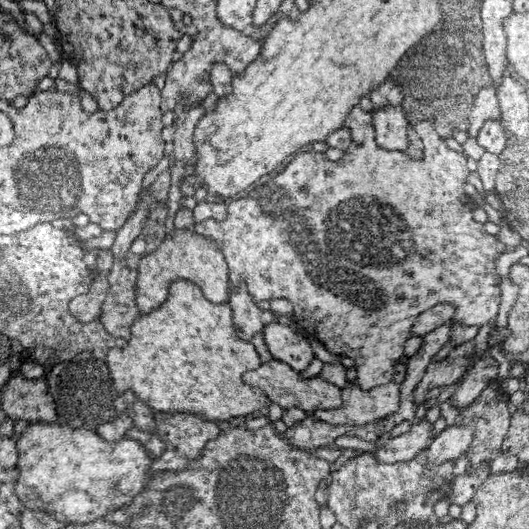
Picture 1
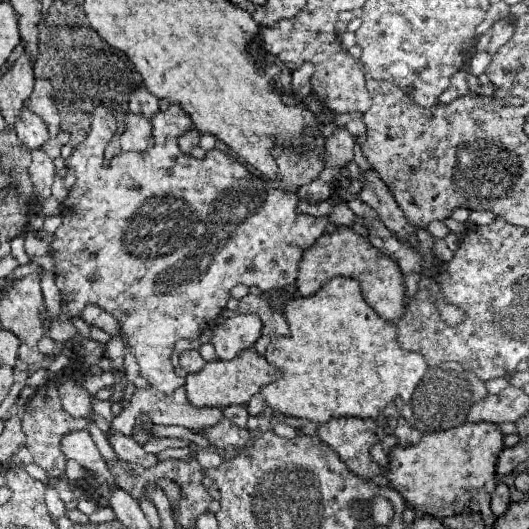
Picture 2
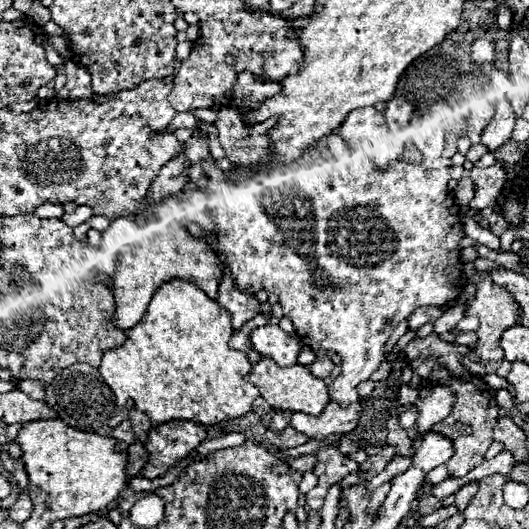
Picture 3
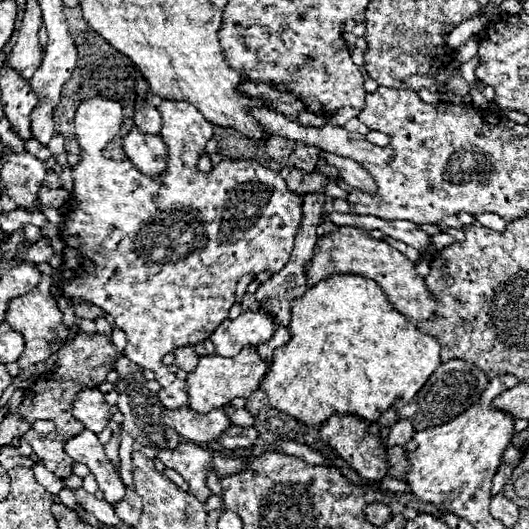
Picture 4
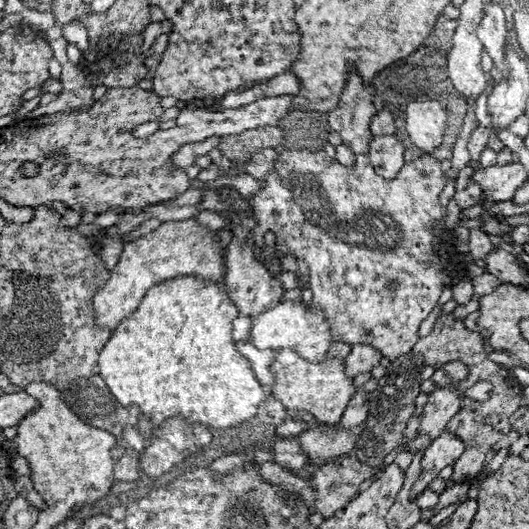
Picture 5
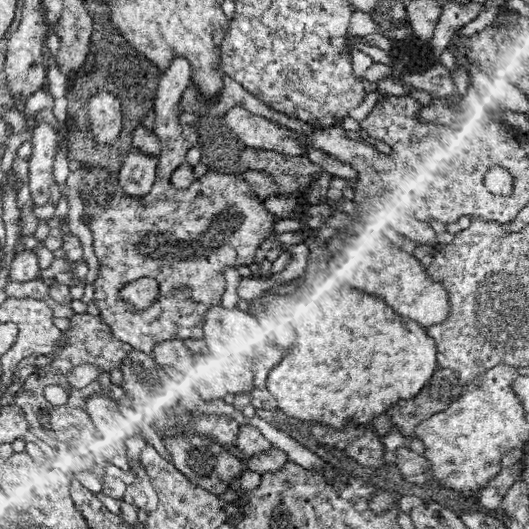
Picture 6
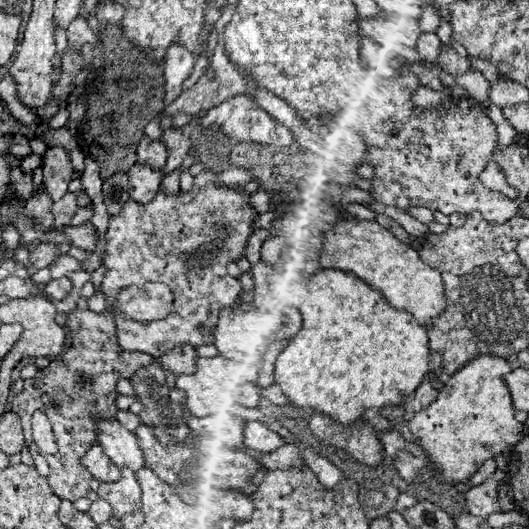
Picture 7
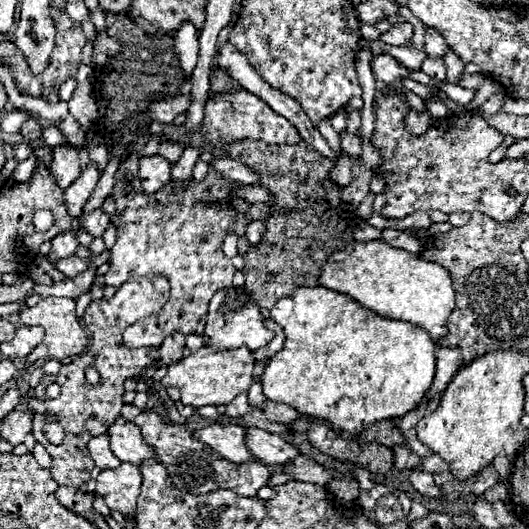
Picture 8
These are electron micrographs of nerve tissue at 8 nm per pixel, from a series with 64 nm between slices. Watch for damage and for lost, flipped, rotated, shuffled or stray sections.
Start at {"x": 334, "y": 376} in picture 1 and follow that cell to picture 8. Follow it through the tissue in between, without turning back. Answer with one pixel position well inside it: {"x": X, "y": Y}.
{"x": 172, "y": 350}

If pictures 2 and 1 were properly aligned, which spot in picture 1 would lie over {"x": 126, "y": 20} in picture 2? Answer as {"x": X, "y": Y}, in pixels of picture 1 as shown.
{"x": 400, "y": 20}

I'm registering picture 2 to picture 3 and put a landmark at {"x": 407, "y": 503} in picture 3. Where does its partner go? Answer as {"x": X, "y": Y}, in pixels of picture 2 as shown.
{"x": 112, "y": 503}

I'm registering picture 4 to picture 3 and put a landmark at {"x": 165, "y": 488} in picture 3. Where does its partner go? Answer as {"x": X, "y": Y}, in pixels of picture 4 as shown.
{"x": 362, "y": 490}

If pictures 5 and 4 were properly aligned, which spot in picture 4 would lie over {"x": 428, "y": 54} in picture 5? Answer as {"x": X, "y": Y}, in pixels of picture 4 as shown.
{"x": 97, "y": 46}

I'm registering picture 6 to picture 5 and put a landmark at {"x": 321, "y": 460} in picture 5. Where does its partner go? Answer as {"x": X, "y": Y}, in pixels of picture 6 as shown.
{"x": 216, "y": 439}

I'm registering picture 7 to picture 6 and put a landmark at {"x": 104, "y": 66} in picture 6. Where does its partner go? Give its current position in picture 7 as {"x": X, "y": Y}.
{"x": 107, "y": 81}

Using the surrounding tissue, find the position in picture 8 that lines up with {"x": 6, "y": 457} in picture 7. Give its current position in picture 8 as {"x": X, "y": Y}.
{"x": 9, "y": 447}

